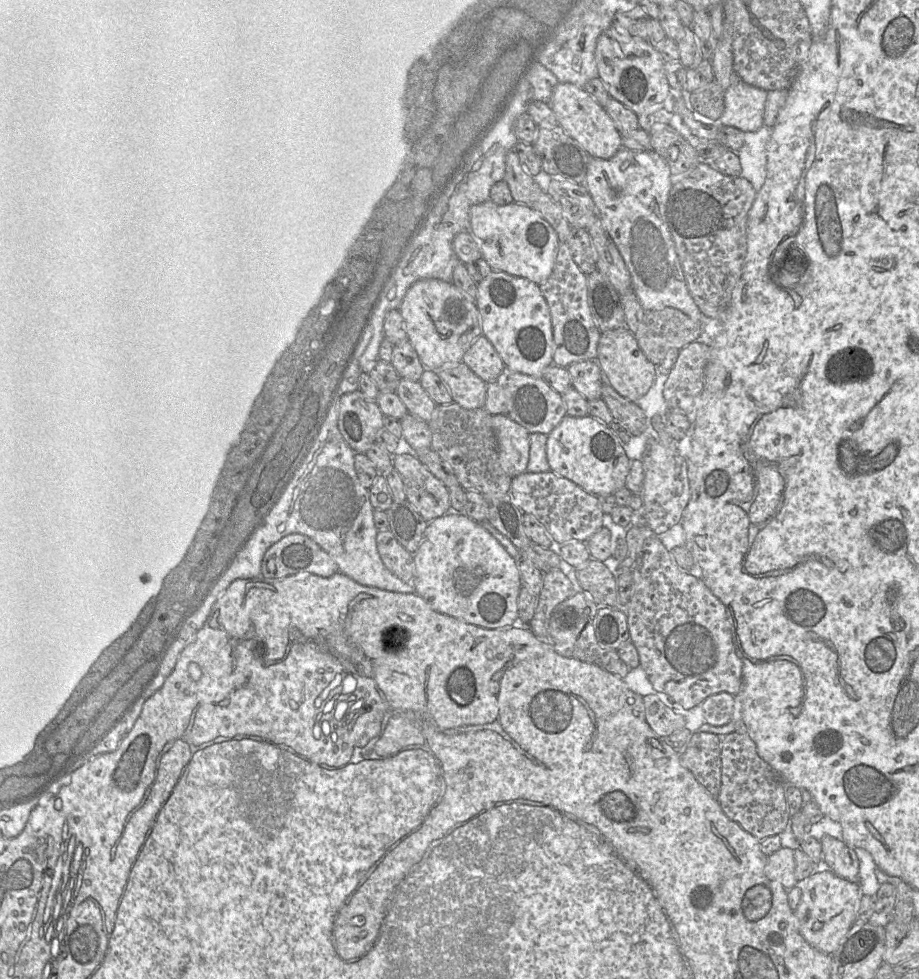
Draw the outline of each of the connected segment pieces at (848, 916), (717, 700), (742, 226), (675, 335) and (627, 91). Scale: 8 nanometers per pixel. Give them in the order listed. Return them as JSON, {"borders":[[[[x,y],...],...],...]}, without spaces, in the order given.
{"borders":[[[[826,868],[816,869],[801,885],[801,899],[794,910],[797,929],[817,950],[832,955],[855,923],[861,893],[857,883],[843,879]]],[[[720,692],[707,697],[701,704],[706,723],[712,726],[723,726],[730,721],[738,725],[737,730],[745,730],[742,717],[742,700],[734,706],[734,696]]],[[[700,161],[684,176],[673,179],[667,201],[670,237],[678,255],[689,291],[700,311],[708,317],[723,319],[729,309],[733,290],[741,276],[747,252],[748,214],[757,192],[744,177],[726,175]]],[[[665,307],[646,311],[644,320],[634,333],[640,349],[658,366],[672,349],[681,349],[702,334],[702,324],[679,309]]],[[[609,27],[598,39],[595,59],[598,78],[603,82],[610,98],[636,114],[661,108],[670,99],[671,88],[664,71],[664,61],[658,49],[646,39]]]]}

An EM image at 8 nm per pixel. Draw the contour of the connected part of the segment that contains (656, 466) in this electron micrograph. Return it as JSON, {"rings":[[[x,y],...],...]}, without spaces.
{"rings":[[[649,438],[642,463],[644,471],[642,486],[644,523],[655,535],[659,535],[682,521],[683,512],[690,499],[688,466],[677,449],[662,445],[656,438]]]}

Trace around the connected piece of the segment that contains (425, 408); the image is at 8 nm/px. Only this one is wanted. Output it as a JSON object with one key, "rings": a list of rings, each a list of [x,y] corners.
{"rings":[[[401,378],[395,392],[406,406],[408,413],[427,423],[430,422],[437,404],[419,381]]]}

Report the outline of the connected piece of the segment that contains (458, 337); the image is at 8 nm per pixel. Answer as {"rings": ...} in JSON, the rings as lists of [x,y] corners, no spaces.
{"rings":[[[438,279],[415,282],[404,296],[399,311],[404,320],[407,340],[426,369],[438,370],[460,363],[467,349],[482,335],[480,314],[475,300],[452,282]]]}

